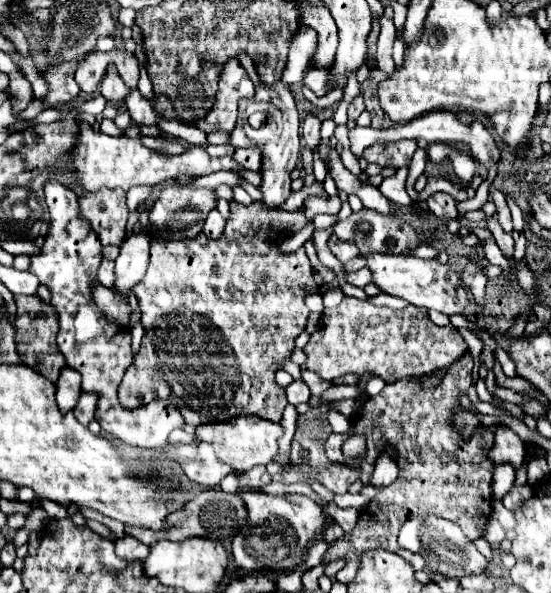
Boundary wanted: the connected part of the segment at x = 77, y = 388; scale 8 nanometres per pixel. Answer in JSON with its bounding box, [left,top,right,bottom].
[57,368,81,412]

